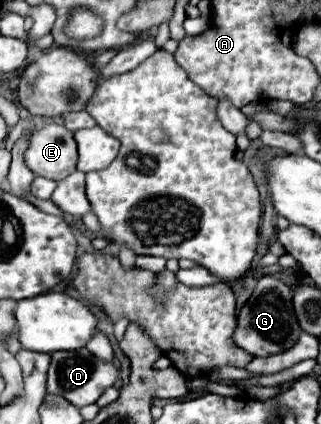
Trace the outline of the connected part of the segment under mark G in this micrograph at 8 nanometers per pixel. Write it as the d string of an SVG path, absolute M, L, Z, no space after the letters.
M264 275L258 279L254 293L244 303L242 311L238 311L238 325L234 329L234 343L242 347L252 357L270 357L274 353L282 353L294 347L302 329L292 309L292 289L284 285L274 275Z

